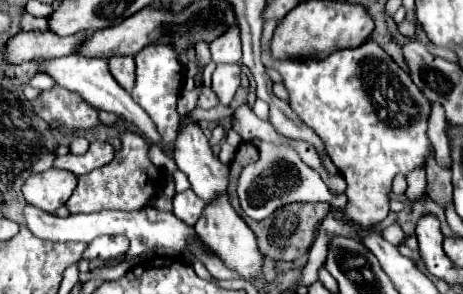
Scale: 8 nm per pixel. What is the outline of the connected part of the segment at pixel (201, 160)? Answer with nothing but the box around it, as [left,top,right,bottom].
[174,122,230,204]

